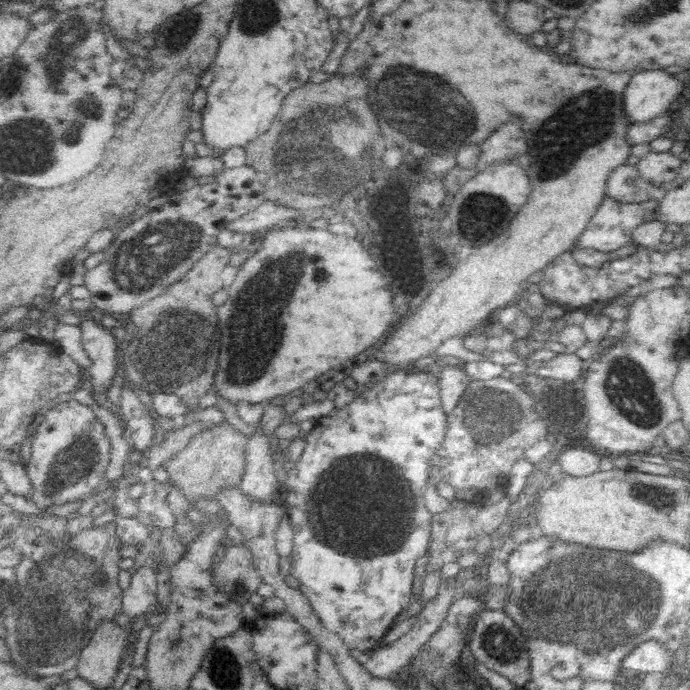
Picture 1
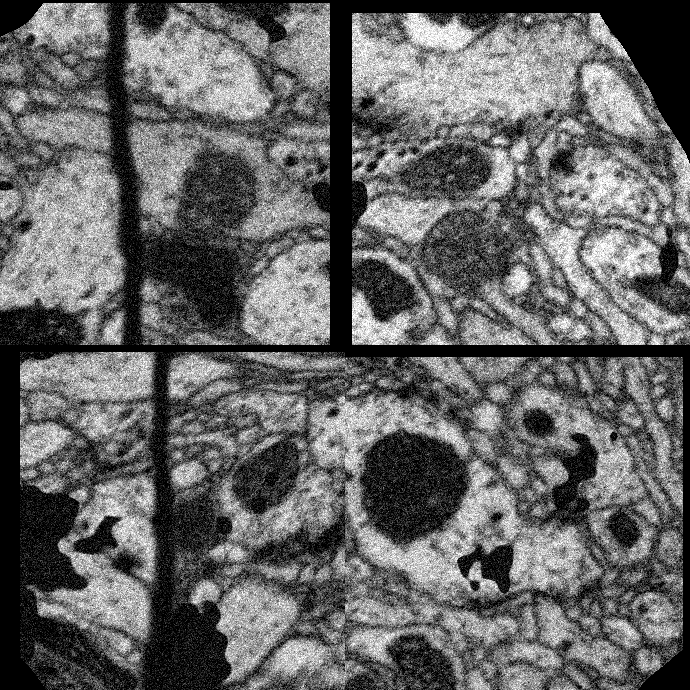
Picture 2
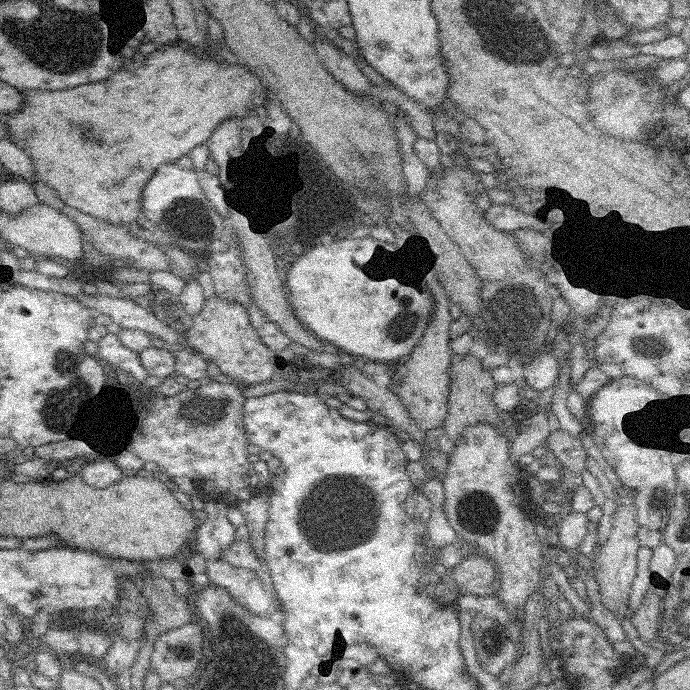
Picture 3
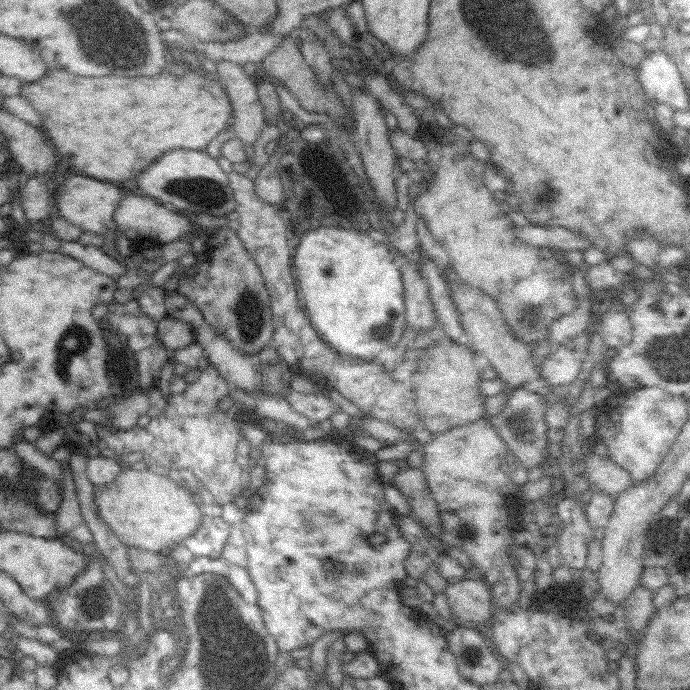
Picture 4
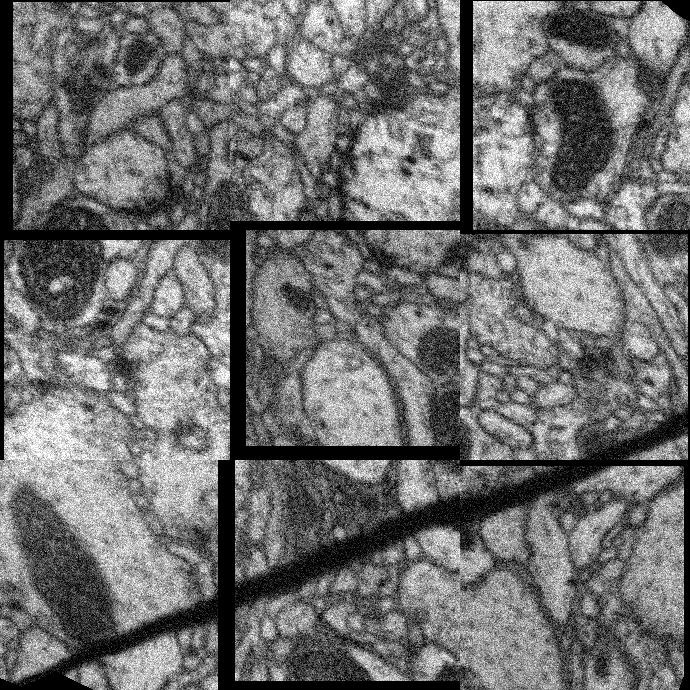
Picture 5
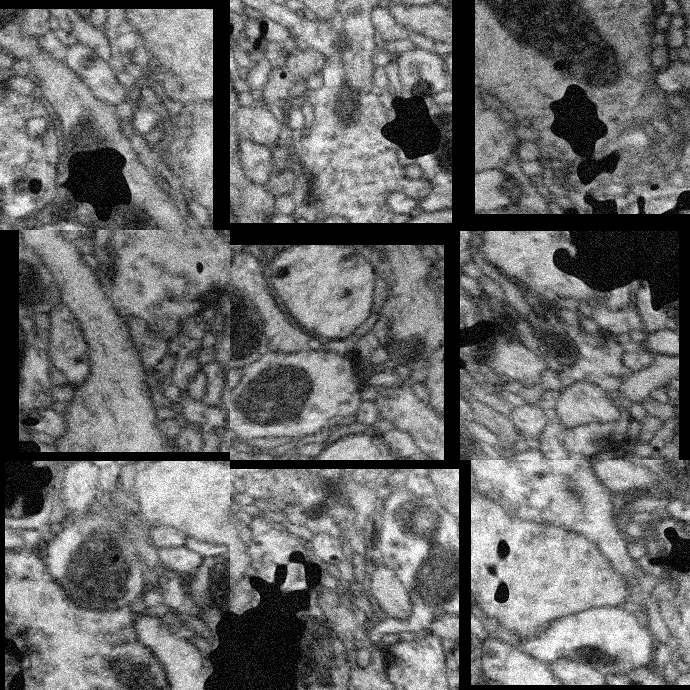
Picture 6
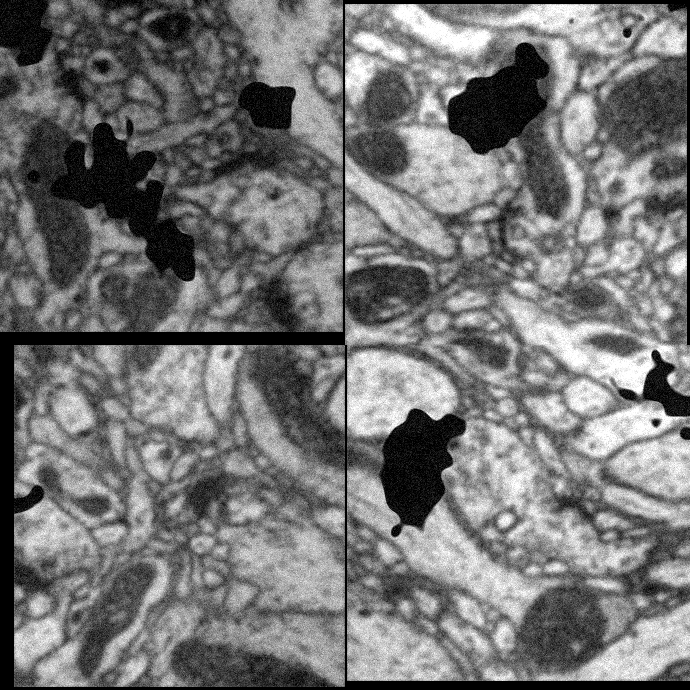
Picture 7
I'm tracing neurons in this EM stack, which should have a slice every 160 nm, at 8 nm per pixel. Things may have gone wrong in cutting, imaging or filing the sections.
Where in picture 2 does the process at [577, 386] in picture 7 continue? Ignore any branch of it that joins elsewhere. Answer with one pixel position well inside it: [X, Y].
[34, 444]

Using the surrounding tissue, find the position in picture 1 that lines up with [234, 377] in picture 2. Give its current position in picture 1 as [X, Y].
[460, 301]

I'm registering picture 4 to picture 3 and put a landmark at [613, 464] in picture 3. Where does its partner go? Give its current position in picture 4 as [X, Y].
[622, 480]

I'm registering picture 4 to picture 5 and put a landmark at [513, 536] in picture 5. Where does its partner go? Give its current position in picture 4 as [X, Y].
[108, 201]

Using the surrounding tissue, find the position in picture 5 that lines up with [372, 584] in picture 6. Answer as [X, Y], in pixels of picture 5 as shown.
[130, 271]

